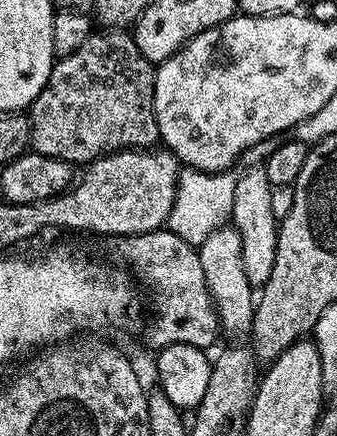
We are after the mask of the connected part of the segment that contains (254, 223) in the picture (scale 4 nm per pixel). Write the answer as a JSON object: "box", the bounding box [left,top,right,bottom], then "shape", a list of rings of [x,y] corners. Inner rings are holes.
{"box":[232,167,279,286],"shape":[[[264,167],[249,168],[238,175],[233,203],[232,227],[236,228],[241,239],[243,270],[250,284],[260,286],[271,278],[271,266],[275,266],[277,249],[277,229],[279,220],[271,212],[271,194],[274,184],[270,182]]]}

